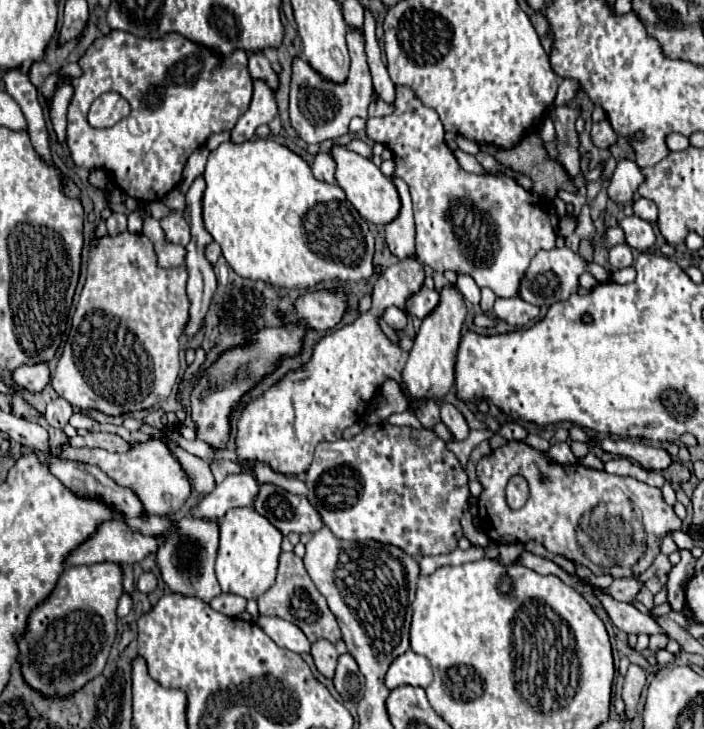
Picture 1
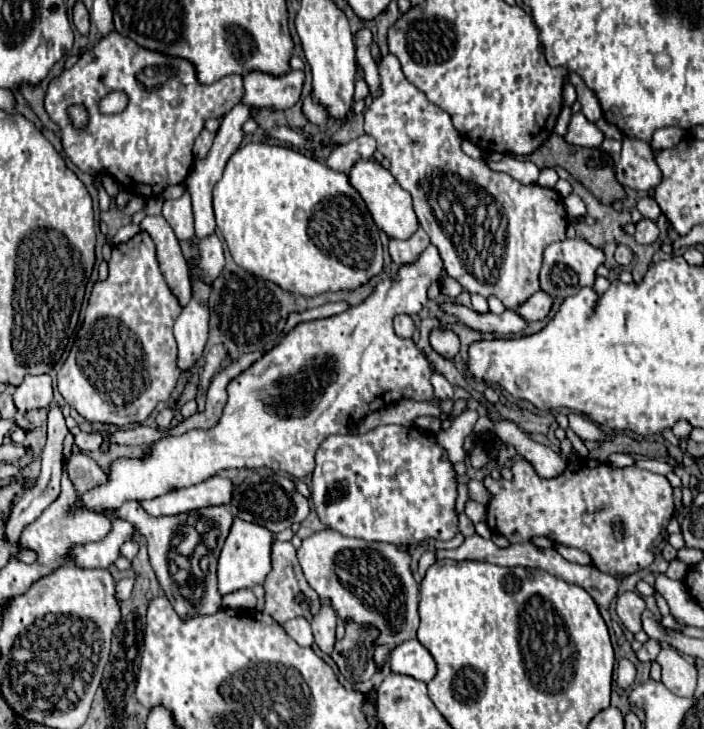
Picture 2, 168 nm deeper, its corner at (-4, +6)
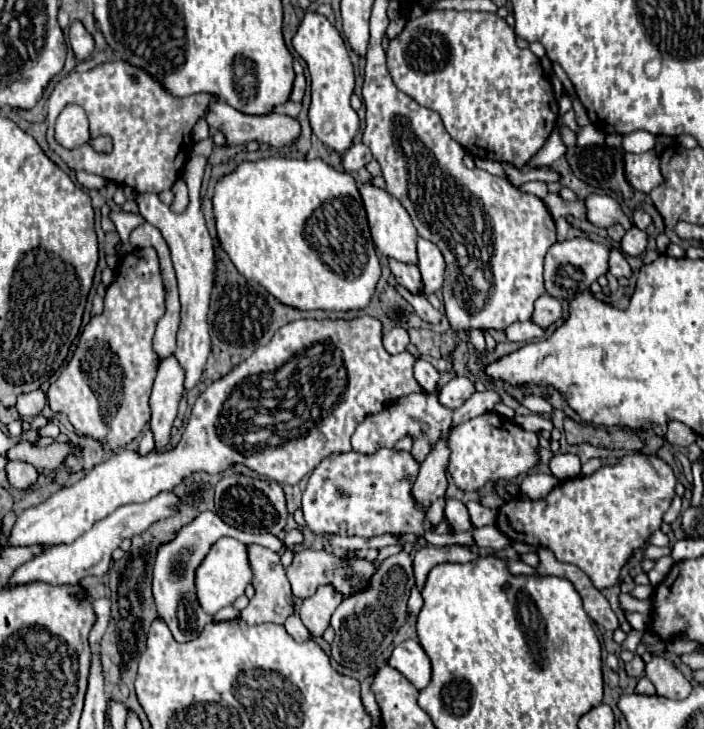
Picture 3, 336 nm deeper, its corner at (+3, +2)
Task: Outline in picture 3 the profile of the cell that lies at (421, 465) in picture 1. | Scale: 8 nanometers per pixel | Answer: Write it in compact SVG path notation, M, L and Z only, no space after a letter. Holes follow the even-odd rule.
M380 447L374 453L362 455L356 451L324 457L310 473L302 495L302 511L306 525L316 535L358 535L380 537L396 533L424 535L432 531L426 511L412 497L412 485L420 463L410 451Z

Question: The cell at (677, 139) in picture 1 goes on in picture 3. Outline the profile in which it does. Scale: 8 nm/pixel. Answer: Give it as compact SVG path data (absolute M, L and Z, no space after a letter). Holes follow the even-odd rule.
M636 131L636 133L624 135L622 147L632 153L644 153L644 151L650 151L656 147L656 137L648 131Z

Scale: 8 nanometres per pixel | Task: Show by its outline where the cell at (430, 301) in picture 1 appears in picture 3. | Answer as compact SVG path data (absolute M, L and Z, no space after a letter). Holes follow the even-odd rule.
M524 321L524 323L512 323L504 329L508 341L532 341L532 339L540 339L544 335L544 329L534 325L532 321Z

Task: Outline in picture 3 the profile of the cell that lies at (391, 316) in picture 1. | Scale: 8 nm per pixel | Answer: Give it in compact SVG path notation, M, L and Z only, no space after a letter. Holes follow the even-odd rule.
M394 327L390 333L384 335L384 347L388 353L402 353L410 343L408 331L404 327Z

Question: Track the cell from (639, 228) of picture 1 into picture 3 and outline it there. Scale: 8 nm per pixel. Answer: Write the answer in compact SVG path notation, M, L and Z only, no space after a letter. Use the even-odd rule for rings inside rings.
M632 227L632 229L626 231L626 235L622 237L620 247L622 247L622 251L624 251L626 255L636 257L636 255L640 255L640 253L646 249L646 243L648 243L648 235L646 235L642 229Z

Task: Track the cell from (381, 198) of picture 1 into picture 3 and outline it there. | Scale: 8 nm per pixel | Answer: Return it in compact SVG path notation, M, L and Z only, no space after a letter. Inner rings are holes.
M364 183L360 185L360 195L364 201L364 209L368 215L368 223L370 223L370 233L372 233L372 241L378 247L378 251L384 257L392 257L404 263L416 263L416 239L418 233L412 225L412 219L408 215L408 211L400 205L400 201L396 197L392 197L386 189L380 189L372 183Z

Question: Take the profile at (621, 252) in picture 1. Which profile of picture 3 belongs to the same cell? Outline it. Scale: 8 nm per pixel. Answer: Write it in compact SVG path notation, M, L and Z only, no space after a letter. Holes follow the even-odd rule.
M612 249L612 251L610 251L610 261L608 261L608 265L610 265L610 273L612 273L614 277L628 277L628 275L630 275L630 265L628 265L626 257L624 257L618 249Z

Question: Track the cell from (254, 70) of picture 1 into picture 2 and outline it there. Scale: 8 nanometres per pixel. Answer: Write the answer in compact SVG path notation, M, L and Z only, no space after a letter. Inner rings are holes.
M291 71L283 77L273 77L265 73L249 73L243 77L243 105L253 107L275 107L289 109L293 107L303 91L305 73Z

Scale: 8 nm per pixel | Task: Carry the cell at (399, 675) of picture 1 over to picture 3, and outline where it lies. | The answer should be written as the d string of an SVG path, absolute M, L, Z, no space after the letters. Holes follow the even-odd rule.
M416 639L396 645L388 665L400 671L416 689L424 689L430 683L430 659Z

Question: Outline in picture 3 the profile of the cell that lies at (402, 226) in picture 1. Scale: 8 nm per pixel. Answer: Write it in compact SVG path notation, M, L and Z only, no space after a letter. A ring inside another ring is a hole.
M388 259L388 265L390 265L390 271L400 285L404 285L410 293L420 291L420 287L422 287L420 285L420 271L418 271L416 265L402 263L402 261L396 261L396 259Z

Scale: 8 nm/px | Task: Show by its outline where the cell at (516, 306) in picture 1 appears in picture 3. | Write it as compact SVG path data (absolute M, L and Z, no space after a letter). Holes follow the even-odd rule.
M542 295L542 297L536 299L532 321L538 327L542 327L542 329L550 327L556 319L560 319L560 315L562 315L562 305L560 305L558 299L554 299L550 295Z

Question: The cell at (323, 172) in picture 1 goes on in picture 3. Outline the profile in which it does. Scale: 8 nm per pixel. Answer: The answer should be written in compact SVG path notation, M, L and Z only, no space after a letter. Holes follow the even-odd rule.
M354 143L344 155L342 155L342 167L352 173L362 169L366 163L372 161L372 153L364 143Z

